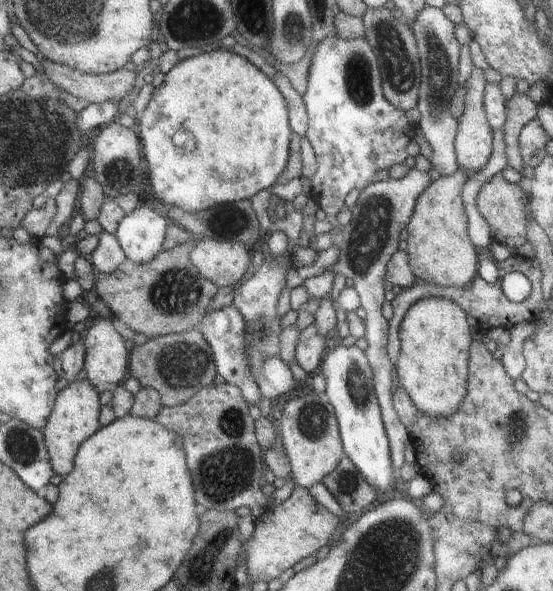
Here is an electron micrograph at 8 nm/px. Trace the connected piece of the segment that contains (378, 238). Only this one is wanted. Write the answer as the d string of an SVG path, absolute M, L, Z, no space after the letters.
M417 168L411 169L405 177L399 179L387 178L381 182L369 184L363 188L358 196L357 204L353 206L353 217L349 225L343 228L343 242L338 261L325 269L333 276L343 275L345 278L353 280L353 288L360 298L360 306L367 312L365 320L365 340L368 346L365 356L368 356L369 368L373 372L373 388L376 390L376 397L380 404L380 409L384 414L385 429L388 430L389 441L392 442L392 462L393 468L397 472L401 470L405 461L405 444L409 442L409 436L405 426L395 413L391 397L393 388L393 366L387 358L387 320L381 316L381 306L383 306L383 278L385 278L385 266L391 262L392 257L398 251L400 240L404 238L405 229L412 219L416 201L428 190L432 179L428 172L419 172Z

